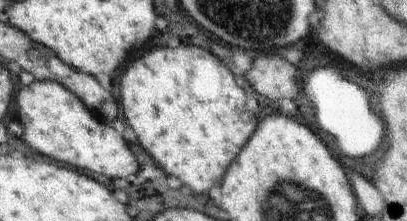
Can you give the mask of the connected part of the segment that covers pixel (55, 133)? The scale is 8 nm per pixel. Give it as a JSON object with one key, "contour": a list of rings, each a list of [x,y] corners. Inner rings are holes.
{"contour":[[[36,80],[25,85],[18,93],[17,106],[18,120],[25,130],[23,138],[41,154],[109,178],[127,178],[139,172],[135,156],[125,144],[125,138],[121,138],[120,126],[106,123],[95,116],[78,96],[62,84]],[[115,126],[119,126],[119,130]]]}

